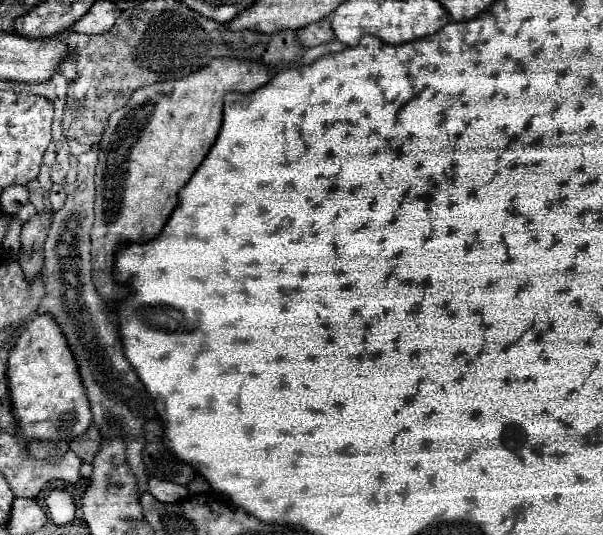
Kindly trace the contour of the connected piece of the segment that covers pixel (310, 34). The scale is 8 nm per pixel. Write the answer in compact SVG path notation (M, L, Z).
M323 18L321 22L313 22L305 28L299 28L295 34L297 34L297 40L303 48L311 48L311 46L319 46L319 44L335 40L329 18Z

